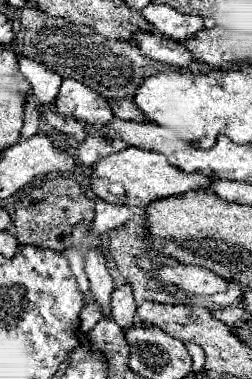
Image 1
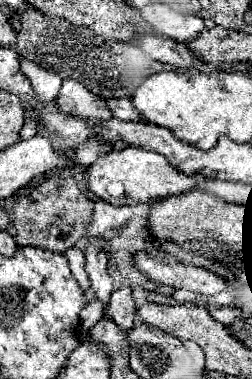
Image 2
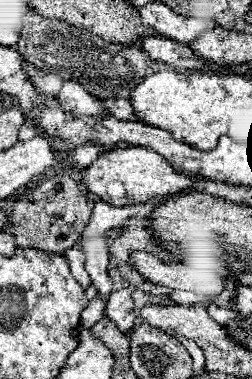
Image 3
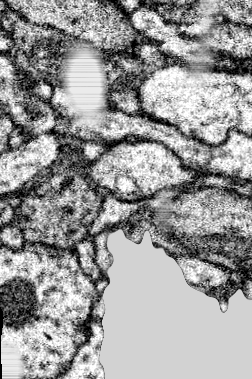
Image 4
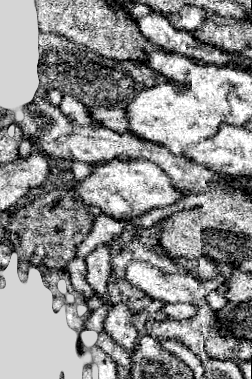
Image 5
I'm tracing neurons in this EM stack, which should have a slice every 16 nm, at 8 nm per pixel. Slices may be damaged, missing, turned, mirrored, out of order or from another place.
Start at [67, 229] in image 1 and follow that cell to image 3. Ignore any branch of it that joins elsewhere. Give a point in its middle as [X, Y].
[52, 218]

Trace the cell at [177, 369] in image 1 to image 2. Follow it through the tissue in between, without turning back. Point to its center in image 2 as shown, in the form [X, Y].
[158, 358]

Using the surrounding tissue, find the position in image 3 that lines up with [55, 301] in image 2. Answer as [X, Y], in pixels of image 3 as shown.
[55, 301]

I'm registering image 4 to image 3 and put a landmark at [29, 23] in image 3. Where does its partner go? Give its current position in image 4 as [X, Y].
[20, 29]

